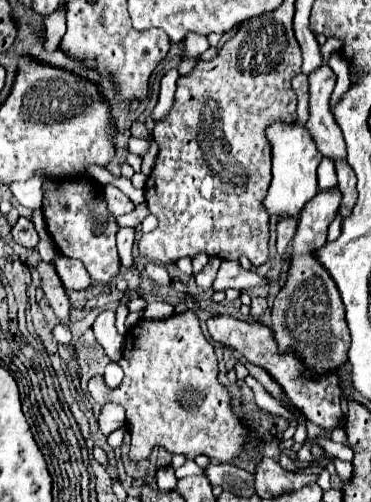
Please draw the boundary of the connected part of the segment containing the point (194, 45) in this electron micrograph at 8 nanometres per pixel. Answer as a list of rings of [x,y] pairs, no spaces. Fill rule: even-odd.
[[[198,33],[186,35],[186,39],[182,41],[182,45],[184,45],[182,59],[198,59],[210,47],[208,39],[204,35],[198,35]]]

